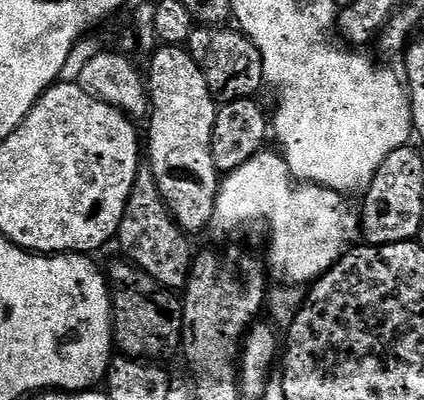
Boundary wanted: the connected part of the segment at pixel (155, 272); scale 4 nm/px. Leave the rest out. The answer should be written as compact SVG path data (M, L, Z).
M151 190L133 193L128 196L124 206L124 215L116 226L114 243L120 246L125 260L133 263L140 271L144 271L161 288L188 286L188 276L192 266L193 256L188 255L188 243L176 222L168 213L159 198Z

